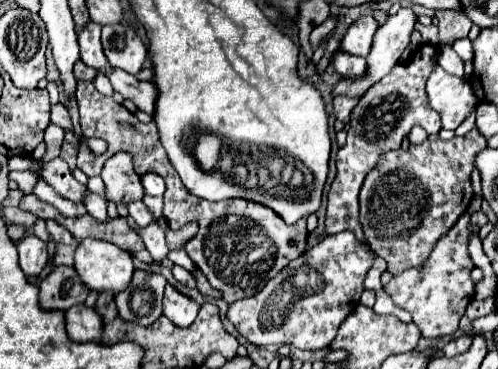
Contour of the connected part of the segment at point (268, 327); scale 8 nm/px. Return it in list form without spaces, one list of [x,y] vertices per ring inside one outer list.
[[[352,231],[324,237],[316,247],[292,259],[280,275],[272,277],[256,295],[236,301],[228,309],[228,319],[250,343],[292,345],[298,349],[324,349],[332,343],[338,325],[360,303],[364,277],[372,265],[372,253],[352,235]]]

